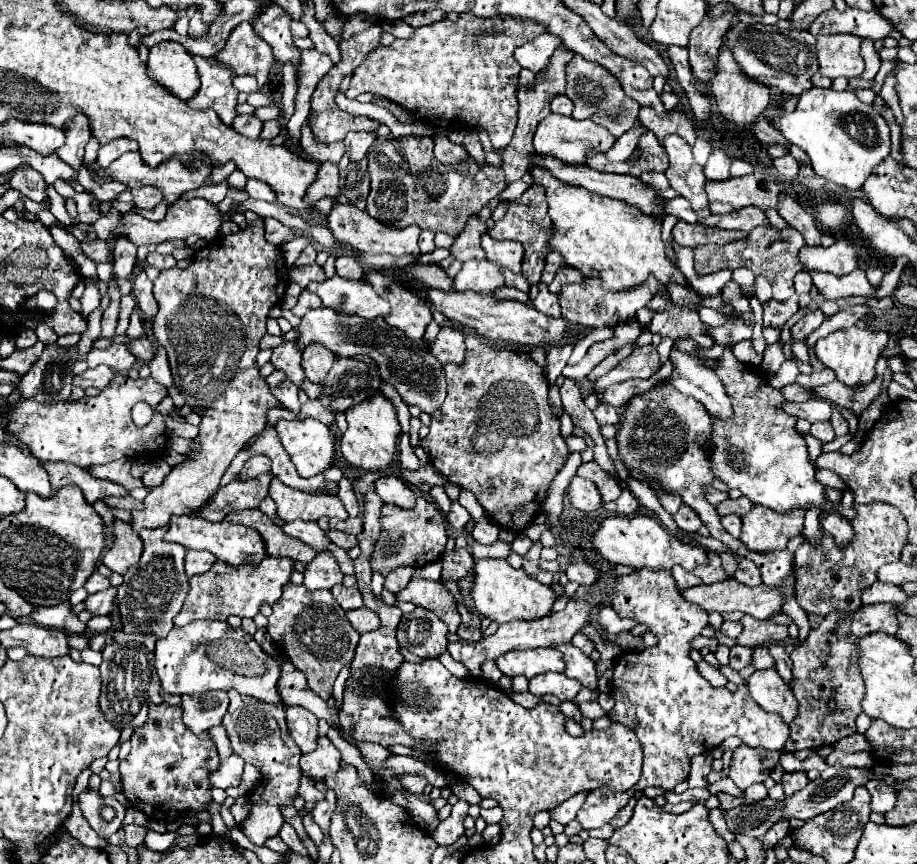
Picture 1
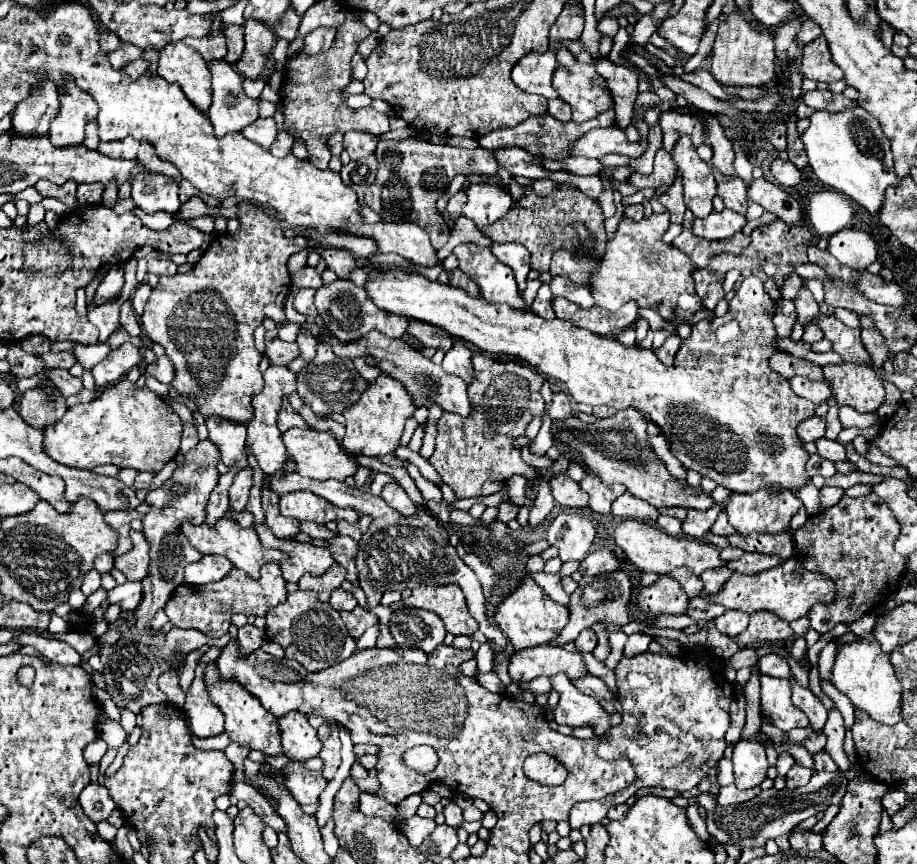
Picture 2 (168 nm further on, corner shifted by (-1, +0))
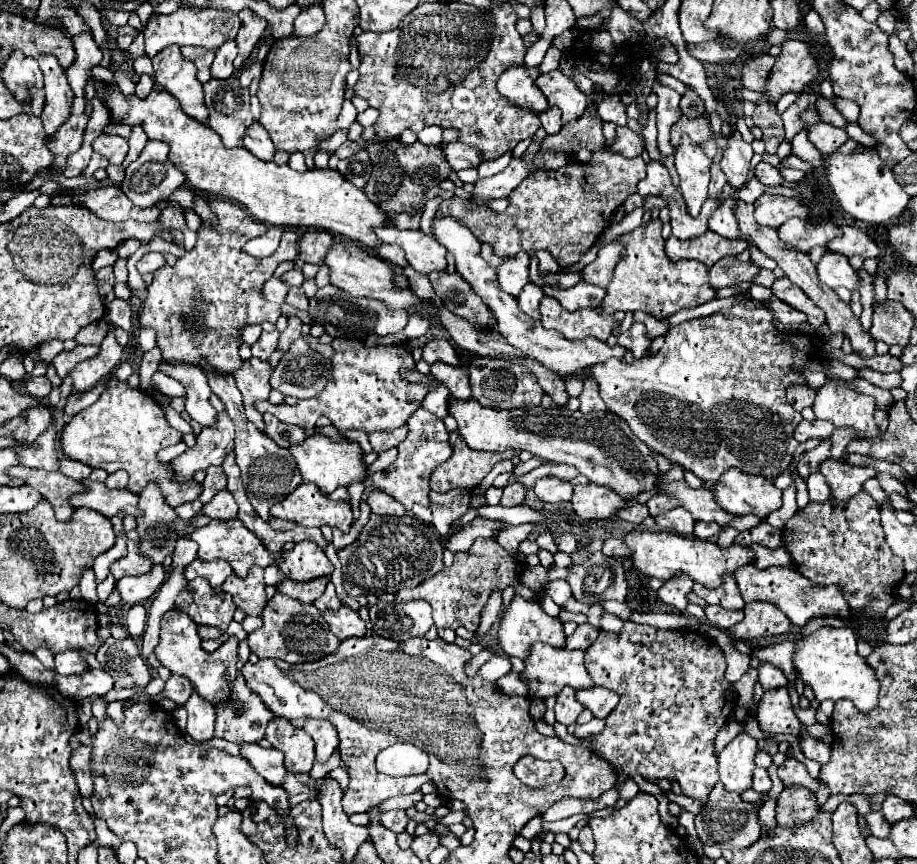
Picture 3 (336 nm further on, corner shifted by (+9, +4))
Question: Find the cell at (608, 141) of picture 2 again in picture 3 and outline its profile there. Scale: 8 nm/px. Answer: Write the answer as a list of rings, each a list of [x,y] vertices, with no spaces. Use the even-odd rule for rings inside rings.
[[[618,126],[618,140],[612,144],[612,150],[624,158],[636,158],[644,152],[644,142],[626,126]]]

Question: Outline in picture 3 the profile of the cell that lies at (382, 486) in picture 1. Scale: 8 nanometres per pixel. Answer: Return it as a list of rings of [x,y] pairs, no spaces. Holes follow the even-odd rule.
[[[372,490],[366,502],[372,514],[378,514],[378,516],[402,516],[404,514],[404,506],[396,502],[392,496],[384,494],[382,490]]]

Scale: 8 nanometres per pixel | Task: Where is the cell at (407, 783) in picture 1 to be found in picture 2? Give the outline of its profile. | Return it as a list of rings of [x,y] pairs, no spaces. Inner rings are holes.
[[[414,794],[414,796],[408,796],[406,800],[402,800],[402,804],[398,804],[400,818],[406,820],[406,818],[414,816],[416,810],[418,810],[418,806],[420,806],[420,802],[422,802],[422,796],[420,794]]]

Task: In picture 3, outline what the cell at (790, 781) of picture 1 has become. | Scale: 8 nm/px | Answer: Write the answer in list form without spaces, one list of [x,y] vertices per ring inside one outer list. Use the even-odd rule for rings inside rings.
[[[788,758],[788,760],[778,768],[778,776],[782,778],[782,782],[784,782],[786,786],[798,784],[798,786],[810,788],[812,792],[816,792],[816,788],[818,788],[818,780],[814,780],[814,778],[808,774],[808,770],[804,768],[804,764],[796,762],[794,758]]]

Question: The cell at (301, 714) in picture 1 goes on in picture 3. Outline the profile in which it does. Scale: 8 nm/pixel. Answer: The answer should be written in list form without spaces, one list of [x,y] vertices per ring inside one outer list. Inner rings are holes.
[[[276,718],[266,728],[266,740],[272,748],[284,752],[288,772],[310,772],[314,764],[314,740],[302,730],[294,728],[286,718]]]

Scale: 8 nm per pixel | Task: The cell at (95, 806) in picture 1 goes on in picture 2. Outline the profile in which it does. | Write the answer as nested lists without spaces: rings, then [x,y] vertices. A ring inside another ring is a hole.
[[[88,784],[80,798],[78,798],[84,814],[94,822],[102,822],[102,820],[108,820],[108,816],[112,814],[112,810],[116,808],[114,800],[110,798],[108,794],[108,788],[106,786],[100,786],[100,784]]]

